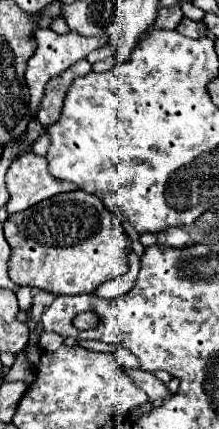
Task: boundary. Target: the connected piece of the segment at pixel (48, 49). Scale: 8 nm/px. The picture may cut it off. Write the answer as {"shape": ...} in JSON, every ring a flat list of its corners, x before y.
{"shape":[[37,29,33,33,33,41,37,43,37,49,35,49,35,55,27,63,25,81,27,81,27,87,29,87,29,93,31,93,29,109,31,109,31,115,35,117,37,109,39,109,39,103,43,101,43,91,45,91,47,81,53,79,53,77,57,77,57,75,61,75,67,67,75,65,77,61,85,59,91,51,103,47,105,39,85,39,79,33,75,33,75,31,67,31,65,35,59,35,59,33,51,31,51,29]]}

